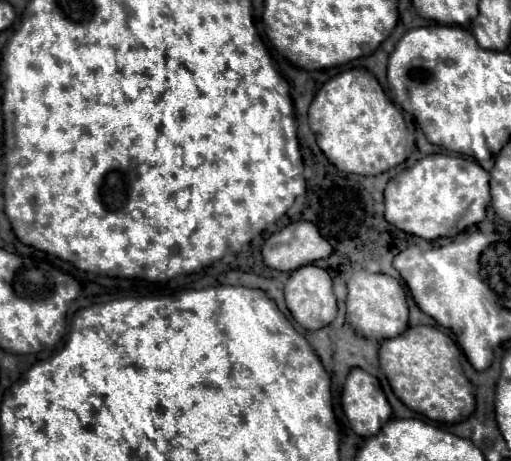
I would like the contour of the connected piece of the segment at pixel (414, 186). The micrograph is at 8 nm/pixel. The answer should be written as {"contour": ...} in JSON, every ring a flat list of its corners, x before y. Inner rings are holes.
{"contour":[[428,155,388,181,384,191,384,217,394,227,422,239,454,237,486,217,490,203,488,181,488,171,476,161,458,155]]}

